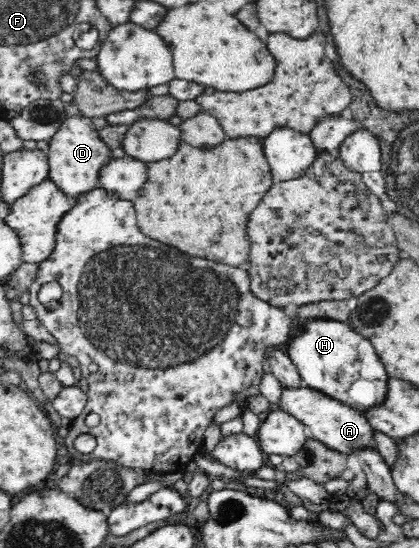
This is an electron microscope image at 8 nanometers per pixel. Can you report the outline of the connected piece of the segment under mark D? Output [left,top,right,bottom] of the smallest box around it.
[45,117,114,199]

